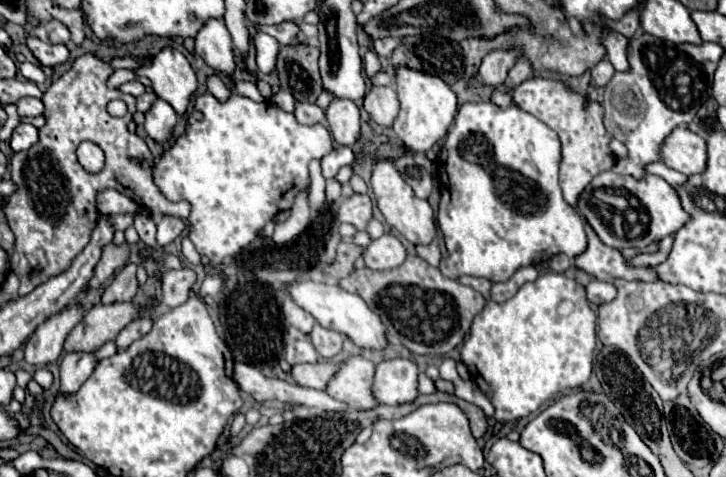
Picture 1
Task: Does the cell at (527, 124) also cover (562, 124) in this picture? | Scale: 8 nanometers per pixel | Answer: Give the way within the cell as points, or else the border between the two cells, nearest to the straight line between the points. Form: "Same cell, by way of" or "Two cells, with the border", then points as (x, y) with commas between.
Two cells, with the border (512, 103), (537, 117), (542, 123), (546, 123), (548, 127), (551, 127), (558, 134), (561, 141), (559, 184), (564, 201), (568, 204)

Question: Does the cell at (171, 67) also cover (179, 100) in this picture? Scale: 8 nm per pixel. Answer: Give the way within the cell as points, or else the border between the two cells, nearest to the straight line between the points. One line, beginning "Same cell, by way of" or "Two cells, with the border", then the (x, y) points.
Same cell, by way of (176, 84)

